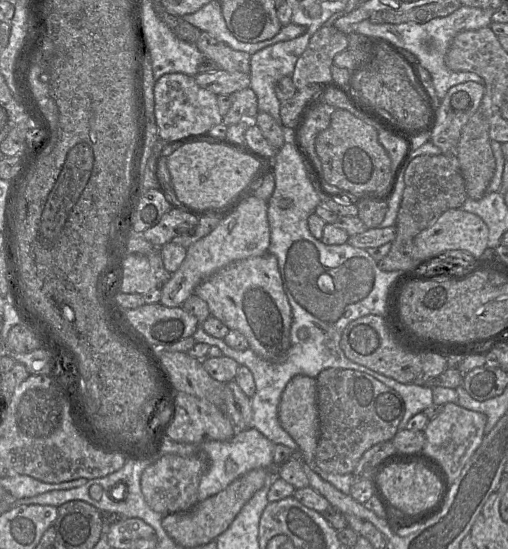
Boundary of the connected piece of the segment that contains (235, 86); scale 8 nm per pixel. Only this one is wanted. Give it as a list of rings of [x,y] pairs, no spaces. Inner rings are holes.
[[[218,69],[214,72],[198,73],[194,78],[200,87],[216,95],[233,94],[250,87],[250,75],[241,72]]]

